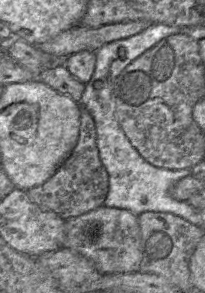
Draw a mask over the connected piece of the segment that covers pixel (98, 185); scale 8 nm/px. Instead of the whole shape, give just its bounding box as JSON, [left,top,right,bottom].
[26,107,109,220]

